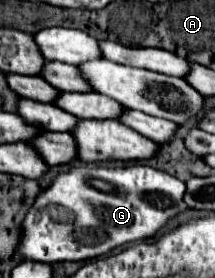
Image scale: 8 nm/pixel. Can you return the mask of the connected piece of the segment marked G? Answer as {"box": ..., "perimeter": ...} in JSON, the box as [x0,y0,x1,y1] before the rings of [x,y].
{"box":[16,164,188,262],"perimeter":[[[144,164],[70,168],[68,172],[60,172],[52,180],[52,184],[36,196],[32,208],[20,224],[20,240],[16,250],[20,252],[20,256],[36,262],[90,260],[102,256],[114,250],[116,246],[154,236],[166,224],[168,218],[188,208],[182,202],[184,190],[186,186],[178,178]]]}

